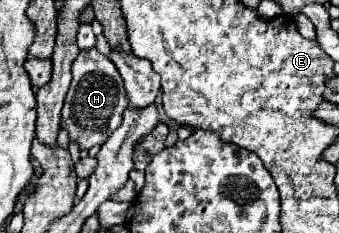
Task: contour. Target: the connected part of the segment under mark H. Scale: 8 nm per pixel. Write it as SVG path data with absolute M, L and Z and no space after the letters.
M96 49L80 51L72 65L72 85L62 107L62 129L78 143L82 151L102 145L122 123L122 113L128 107L128 95L124 95L124 81L116 71L116 65Z

